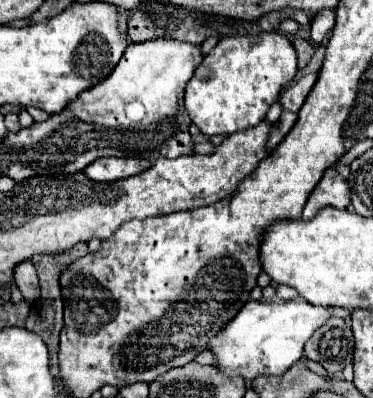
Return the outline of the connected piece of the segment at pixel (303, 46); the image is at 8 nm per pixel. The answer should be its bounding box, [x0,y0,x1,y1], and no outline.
[294,39,314,69]

